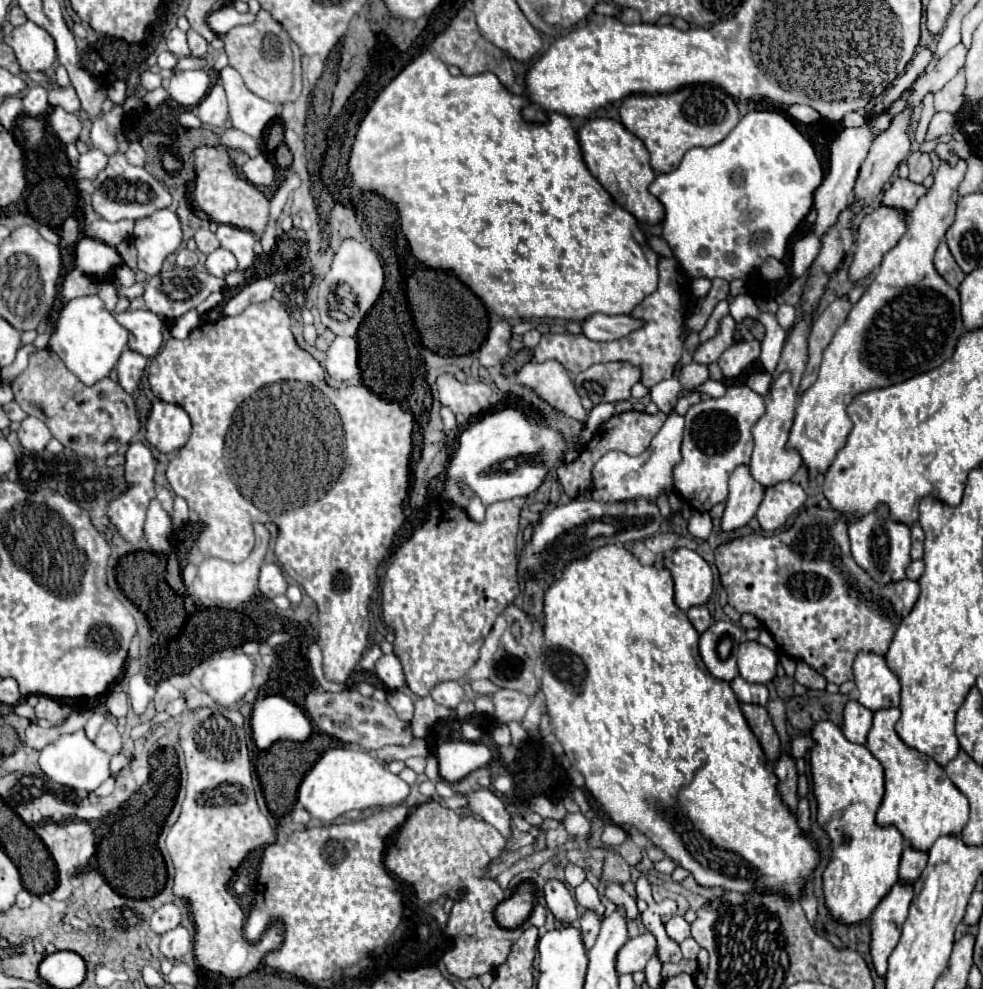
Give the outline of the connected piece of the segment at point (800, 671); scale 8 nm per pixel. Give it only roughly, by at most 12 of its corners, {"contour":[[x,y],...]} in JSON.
{"contour":[[798,661],[794,679],[808,689],[824,689],[826,679]]}

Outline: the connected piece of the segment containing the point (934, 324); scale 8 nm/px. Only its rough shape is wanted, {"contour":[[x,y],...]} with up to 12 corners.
{"contour":[[940,163],[826,347],[786,449],[808,479],[858,393],[936,369],[964,333],[932,265],[966,173]]}

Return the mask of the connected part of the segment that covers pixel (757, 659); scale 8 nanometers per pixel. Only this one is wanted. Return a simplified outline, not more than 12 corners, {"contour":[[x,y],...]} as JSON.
{"contour":[[758,641],[738,647],[740,675],[750,683],[768,683],[778,657]]}

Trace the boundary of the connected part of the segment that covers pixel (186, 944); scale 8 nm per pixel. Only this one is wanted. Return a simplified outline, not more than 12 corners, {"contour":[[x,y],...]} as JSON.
{"contour":[[182,925],[162,935],[160,953],[168,961],[192,949],[192,935]]}

